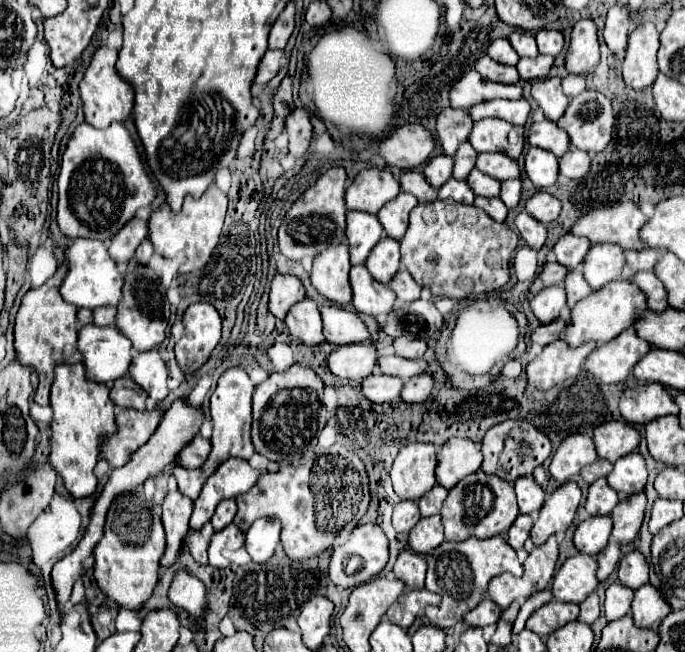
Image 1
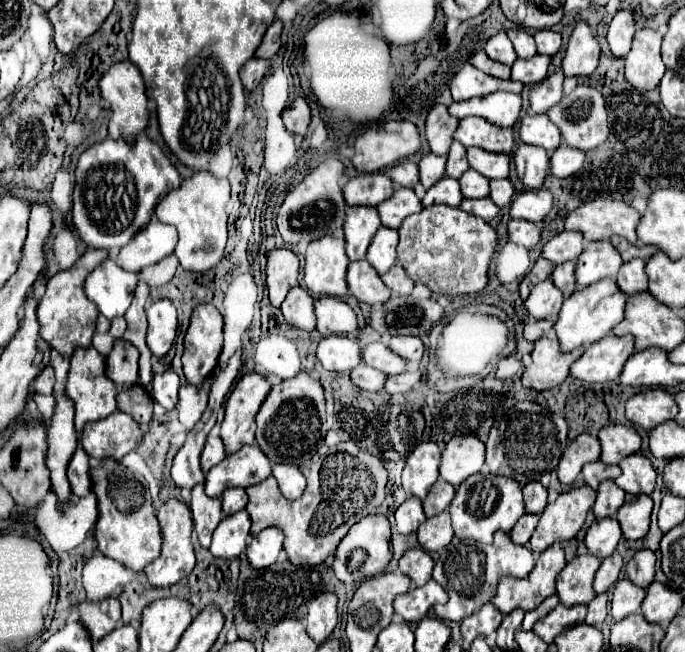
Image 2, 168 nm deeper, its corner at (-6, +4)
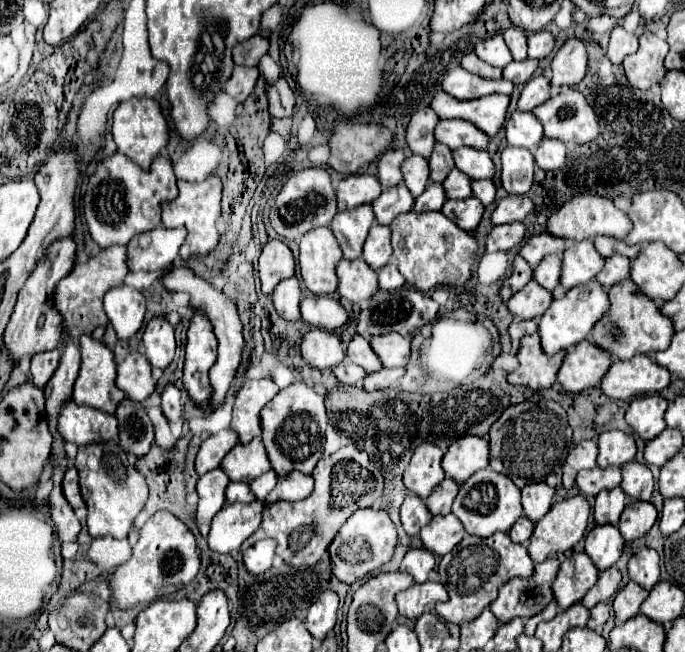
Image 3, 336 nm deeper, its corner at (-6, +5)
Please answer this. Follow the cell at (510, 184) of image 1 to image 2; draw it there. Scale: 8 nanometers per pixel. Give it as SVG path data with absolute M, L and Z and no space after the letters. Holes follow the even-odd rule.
M494 179L490 181L490 199L498 205L504 207L512 201L514 195L514 185L508 179Z

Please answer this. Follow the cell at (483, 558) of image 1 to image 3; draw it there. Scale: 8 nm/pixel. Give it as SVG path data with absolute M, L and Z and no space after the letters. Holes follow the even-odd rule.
M496 532L490 538L464 536L464 540L456 548L458 552L444 554L438 564L440 582L446 586L450 600L444 604L436 604L436 612L450 624L472 622L498 596L498 588L504 582L516 576L528 578L534 570L528 550L522 544L512 542L506 532Z

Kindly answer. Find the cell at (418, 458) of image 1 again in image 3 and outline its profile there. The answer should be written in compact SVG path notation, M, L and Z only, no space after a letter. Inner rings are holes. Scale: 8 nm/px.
M422 442L404 470L404 486L418 494L422 500L430 496L430 492L444 480L444 470L440 466L442 450L432 442Z

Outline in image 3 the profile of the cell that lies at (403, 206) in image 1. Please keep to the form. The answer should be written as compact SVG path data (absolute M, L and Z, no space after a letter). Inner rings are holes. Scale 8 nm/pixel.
M400 184L396 188L388 188L380 194L380 198L376 198L376 202L372 202L374 206L374 214L376 214L376 222L378 224L392 224L392 220L402 214L402 212L410 212L414 206L414 198L410 194L410 190Z

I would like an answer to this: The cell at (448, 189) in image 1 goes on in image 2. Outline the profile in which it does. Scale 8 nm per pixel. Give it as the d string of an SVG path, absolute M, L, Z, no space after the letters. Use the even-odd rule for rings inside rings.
M442 177L436 185L432 185L432 189L426 191L426 195L422 197L422 207L434 205L434 203L444 203L444 205L450 205L450 207L458 207L460 201L462 201L460 183L456 179Z

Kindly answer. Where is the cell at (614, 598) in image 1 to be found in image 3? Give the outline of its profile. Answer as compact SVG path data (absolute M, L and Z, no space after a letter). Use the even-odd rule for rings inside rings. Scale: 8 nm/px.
M632 580L622 590L618 590L618 594L612 602L612 610L616 614L616 624L622 624L628 618L636 616L640 612L640 604L644 602L646 596L648 596L648 592Z

